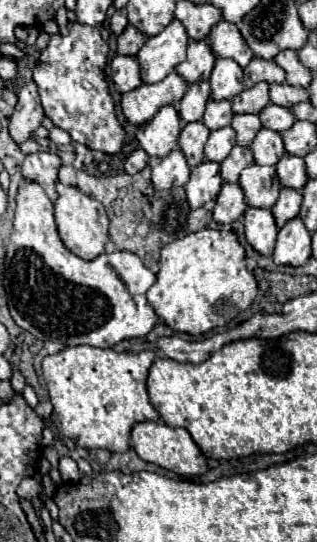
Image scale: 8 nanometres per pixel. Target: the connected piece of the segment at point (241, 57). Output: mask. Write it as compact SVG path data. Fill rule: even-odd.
M220 20L212 28L208 40L210 40L210 46L218 58L232 58L242 68L254 58L254 52L246 46L246 40L242 38L238 26L232 22Z

